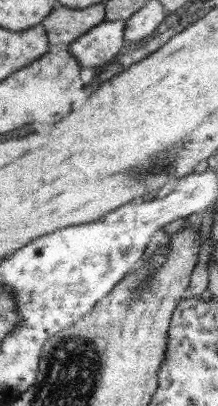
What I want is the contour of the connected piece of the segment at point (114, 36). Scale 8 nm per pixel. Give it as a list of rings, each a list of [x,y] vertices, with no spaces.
[[[106,20],[70,45],[83,67],[99,67],[115,59],[127,39],[128,20]]]

